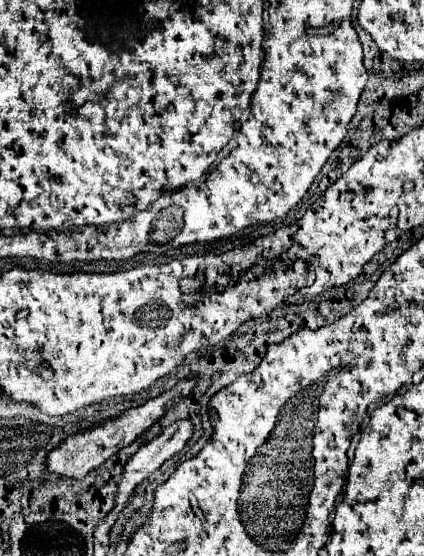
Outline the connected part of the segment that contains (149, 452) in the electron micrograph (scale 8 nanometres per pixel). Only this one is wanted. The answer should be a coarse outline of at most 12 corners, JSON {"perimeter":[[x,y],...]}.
{"perimeter":[[191,421],[165,427],[123,467],[115,501],[177,455],[193,435]]}

